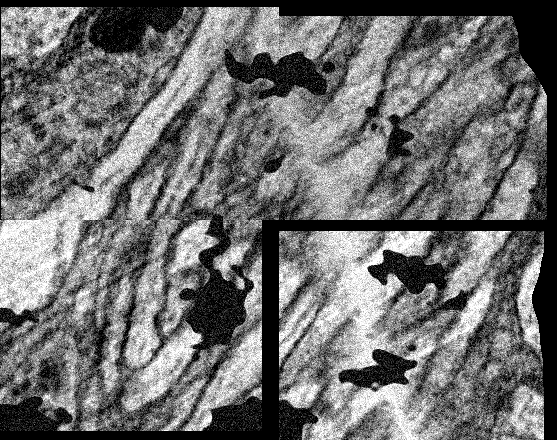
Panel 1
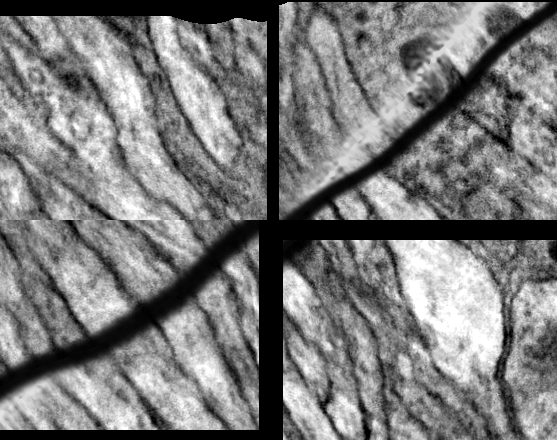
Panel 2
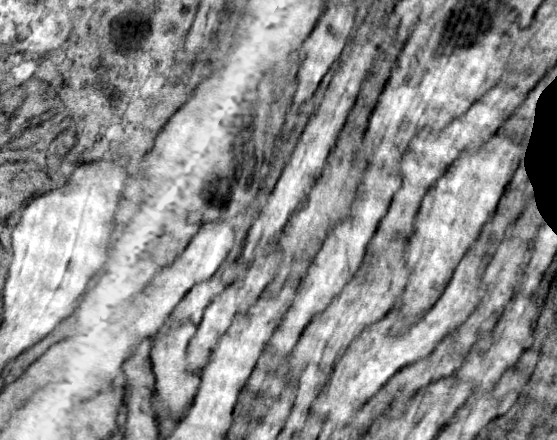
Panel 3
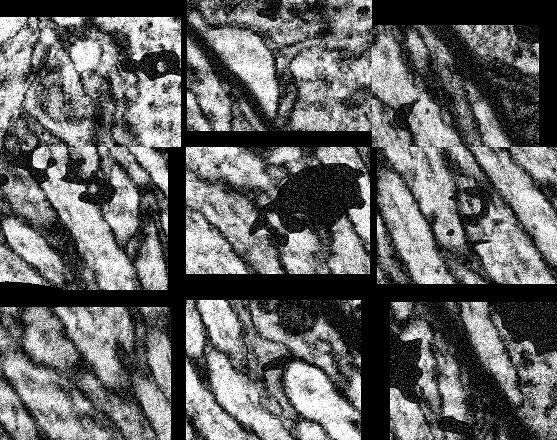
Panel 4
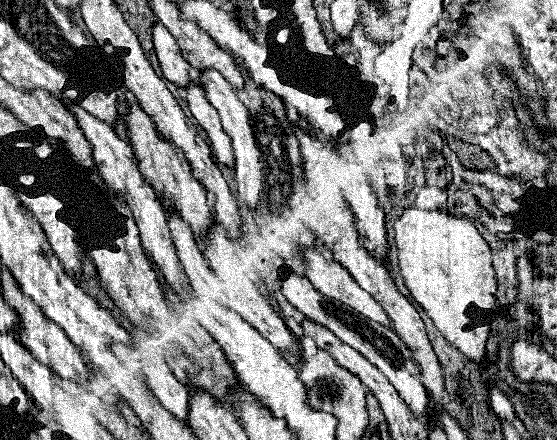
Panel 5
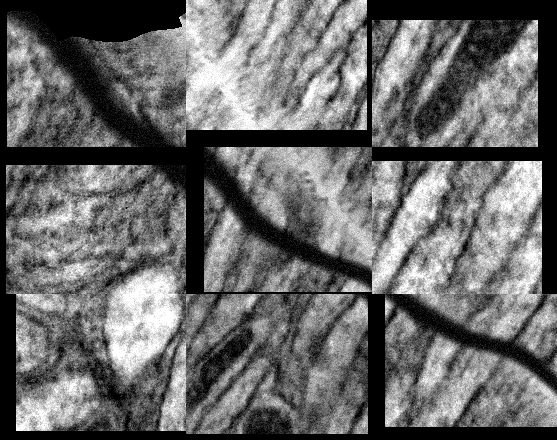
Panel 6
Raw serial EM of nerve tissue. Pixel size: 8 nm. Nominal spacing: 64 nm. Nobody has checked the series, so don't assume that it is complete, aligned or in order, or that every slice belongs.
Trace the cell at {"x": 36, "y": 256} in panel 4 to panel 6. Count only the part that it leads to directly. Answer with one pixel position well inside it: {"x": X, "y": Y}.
{"x": 392, "y": 418}

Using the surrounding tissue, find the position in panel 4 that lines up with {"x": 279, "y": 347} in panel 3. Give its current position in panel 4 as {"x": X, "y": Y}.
{"x": 19, "y": 178}

